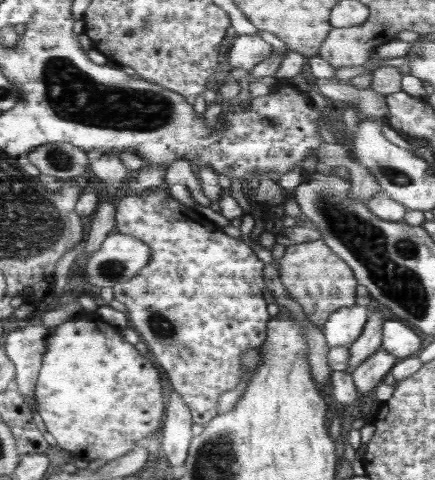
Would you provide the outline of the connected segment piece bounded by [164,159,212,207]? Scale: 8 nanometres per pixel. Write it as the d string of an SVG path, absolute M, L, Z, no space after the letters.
M177 159L167 168L164 182L168 186L174 184L185 184L189 188L190 197L204 207L209 207L212 201L204 195L201 188L201 181L198 179L197 170L186 159Z

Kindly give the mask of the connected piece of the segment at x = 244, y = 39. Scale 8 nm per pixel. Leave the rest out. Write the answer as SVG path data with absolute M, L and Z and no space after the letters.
M237 35L230 51L226 53L225 60L228 61L230 70L244 68L250 70L262 60L270 56L273 48L260 36Z

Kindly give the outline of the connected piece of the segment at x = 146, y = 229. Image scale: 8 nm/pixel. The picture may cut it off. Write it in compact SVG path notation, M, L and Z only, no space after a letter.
M168 188L165 190L145 190L141 193L140 196L129 195L116 201L114 214L115 227L119 233L128 234L134 238L138 238L138 240L142 240L144 244L148 244L152 250L152 258L142 268L142 271L136 274L136 277L122 284L114 285L112 290L114 290L114 297L118 302L122 302L128 309L127 318L130 326L140 333L141 340L152 350L156 362L164 368L164 372L166 372L168 380L172 383L174 391L182 395L184 403L187 404L190 410L192 422L204 426L212 418L216 417L216 406L220 403L220 395L236 387L238 381L240 381L240 377L246 373L246 368L240 364L242 351L248 351L248 349L262 345L266 338L266 324L268 324L271 316L266 311L267 303L263 295L264 288L266 288L263 280L263 267L265 264L241 238L238 239L227 235L223 227L206 218L196 208L188 208L188 206L177 202L170 196Z

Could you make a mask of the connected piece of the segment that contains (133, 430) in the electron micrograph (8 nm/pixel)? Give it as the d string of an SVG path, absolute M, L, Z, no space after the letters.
M81 313L51 330L52 333L50 333L50 337L46 341L46 351L42 355L42 367L40 367L40 372L38 373L34 398L39 408L39 421L41 421L44 430L47 430L54 436L58 447L68 450L76 457L83 457L90 461L98 458L106 458L106 460L114 461L132 451L136 440L140 440L140 438L144 438L144 436L148 436L154 431L160 431L165 412L160 374L154 368L154 364L152 364L150 358L138 354L138 350L122 337L119 328L104 321L102 318L98 318L95 314Z

